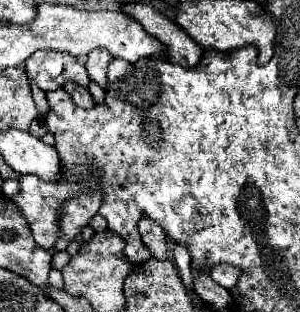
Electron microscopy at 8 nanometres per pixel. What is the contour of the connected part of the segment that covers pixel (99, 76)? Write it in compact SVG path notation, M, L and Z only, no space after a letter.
M97 49L97 51L91 51L87 55L87 61L85 61L85 69L89 73L89 77L99 83L101 87L105 87L107 83L107 65L113 57L105 51L105 49Z

